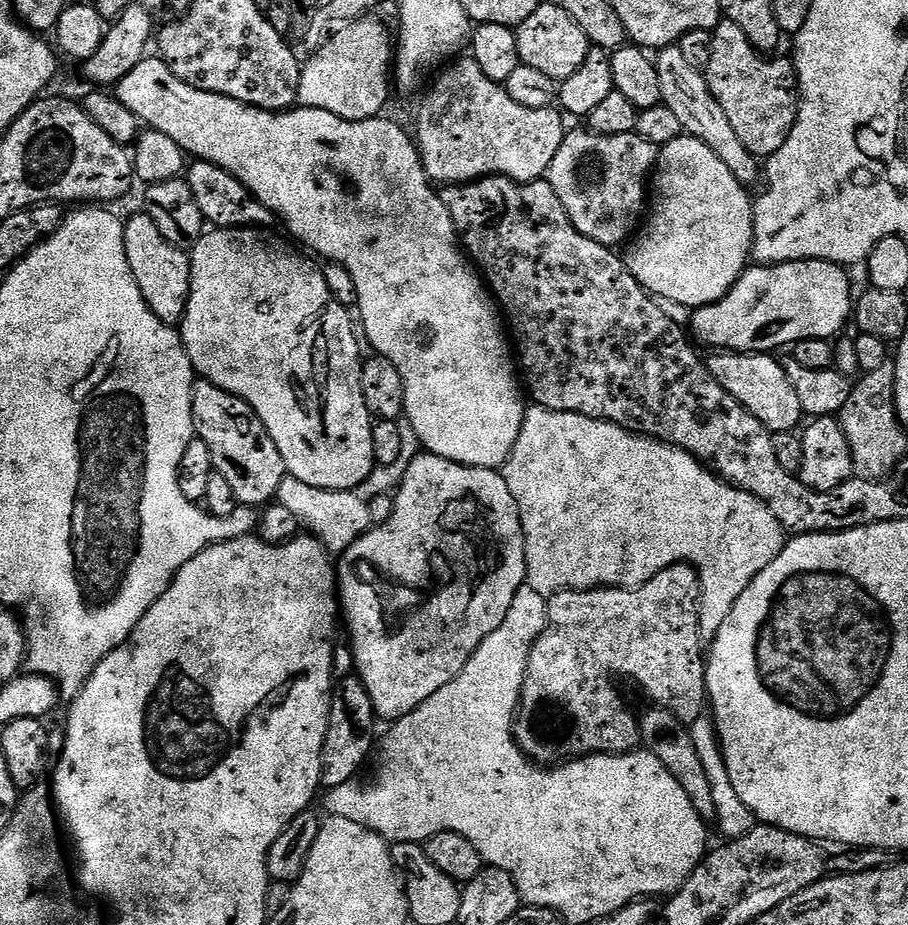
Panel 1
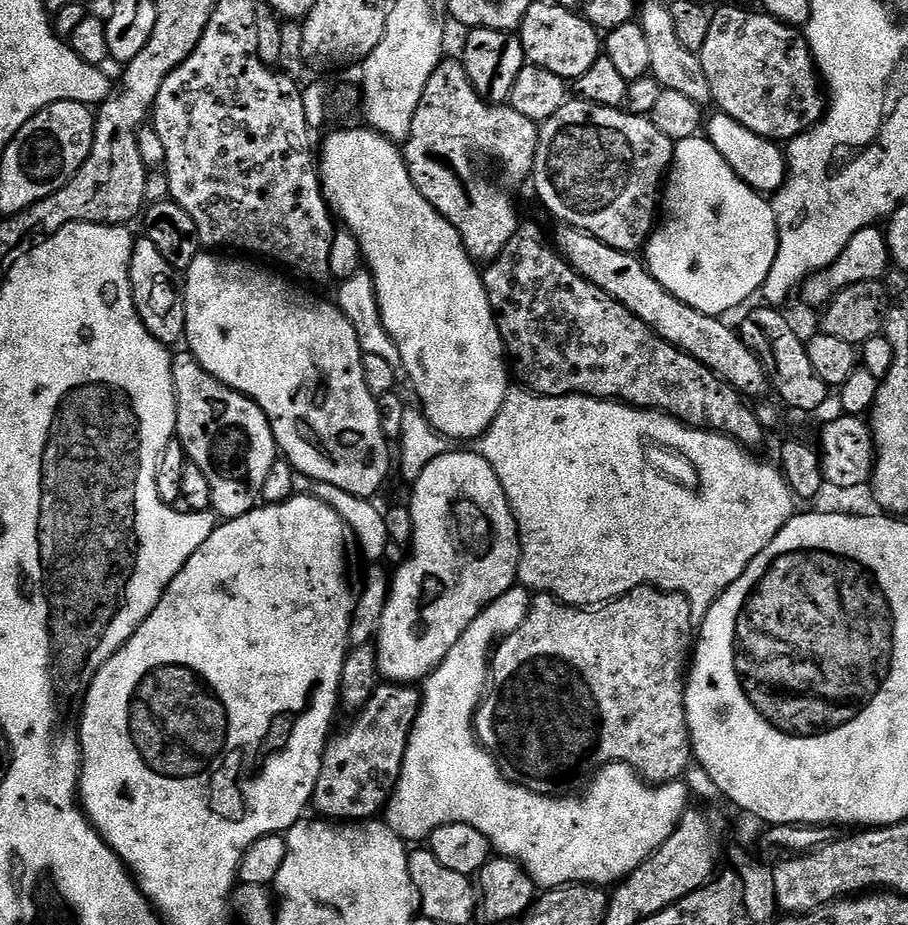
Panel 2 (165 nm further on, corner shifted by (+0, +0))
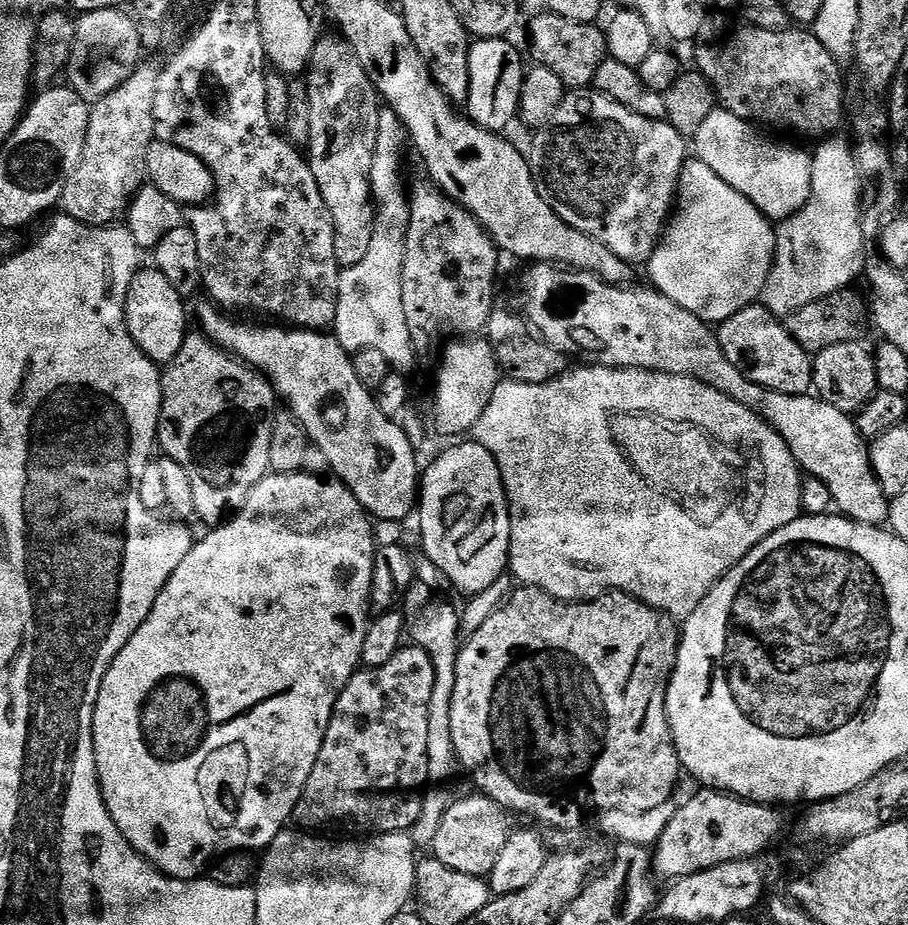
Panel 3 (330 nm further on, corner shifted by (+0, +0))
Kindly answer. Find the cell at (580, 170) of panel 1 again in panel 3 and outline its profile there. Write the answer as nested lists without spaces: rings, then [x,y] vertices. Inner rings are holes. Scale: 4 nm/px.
[[[592,86],[569,91],[565,95],[564,101],[558,106],[558,110],[554,110],[554,114],[550,114],[548,121],[535,129],[533,136],[536,137],[532,140],[532,149],[527,149],[526,152],[528,165],[532,171],[534,182],[538,186],[538,194],[542,194],[542,198],[548,203],[550,210],[554,210],[554,214],[558,214],[558,218],[562,218],[562,222],[574,226],[574,230],[582,230],[582,234],[590,234],[590,238],[598,238],[598,242],[602,242],[602,246],[610,246],[610,250],[614,250],[614,254],[618,254],[618,258],[627,260],[629,264],[639,266],[639,264],[643,265],[647,262],[652,256],[652,251],[660,242],[666,221],[674,207],[676,184],[680,181],[680,171],[690,152],[689,145],[688,148],[684,145],[687,144],[685,136],[678,130],[674,130],[674,126],[667,120],[642,118],[642,114],[634,114],[634,110],[626,110],[626,106],[614,102],[606,94],[597,92]]]

